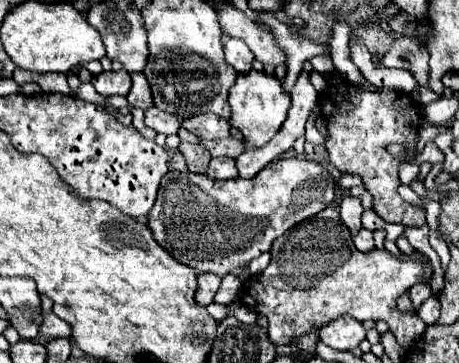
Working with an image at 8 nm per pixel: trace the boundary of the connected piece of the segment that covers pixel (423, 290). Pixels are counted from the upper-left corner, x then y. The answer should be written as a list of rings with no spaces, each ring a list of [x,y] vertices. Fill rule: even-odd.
[[[422,283],[422,285],[414,285],[410,291],[410,297],[412,297],[412,303],[414,303],[414,311],[422,305],[422,301],[426,301],[432,293],[430,293],[430,285],[428,283]]]

